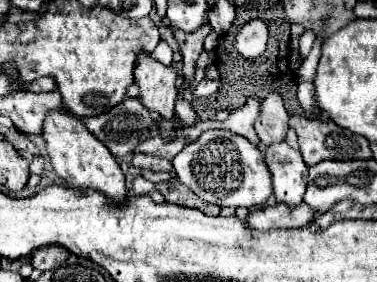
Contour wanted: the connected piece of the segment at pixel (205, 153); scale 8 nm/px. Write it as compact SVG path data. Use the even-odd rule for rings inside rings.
M206 131L198 141L184 147L174 157L178 179L188 185L198 197L220 207L264 207L272 195L272 183L264 155L244 137L230 131ZM226 165L226 169L222 169Z

